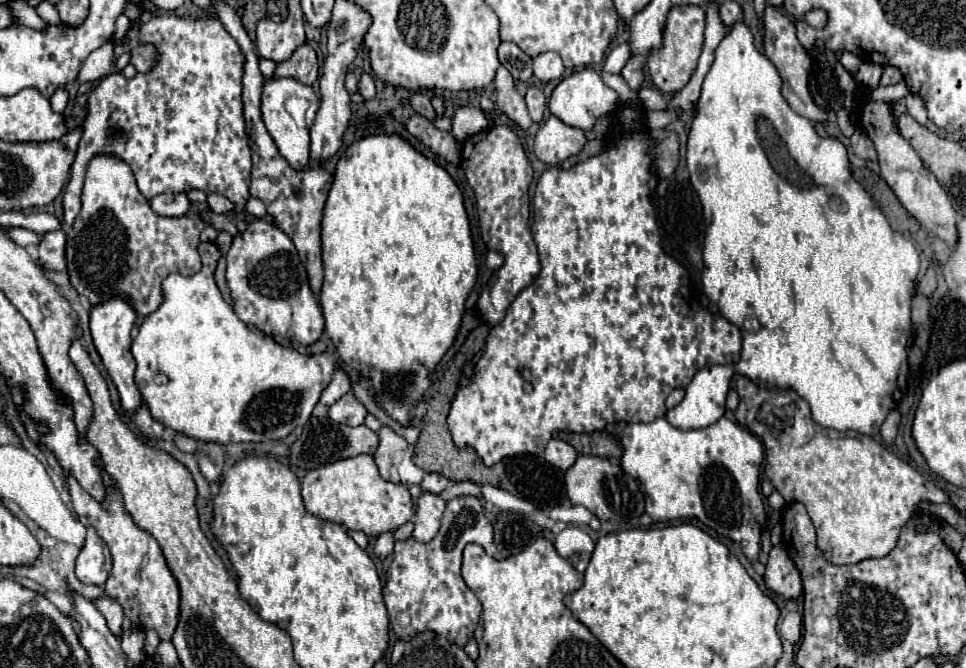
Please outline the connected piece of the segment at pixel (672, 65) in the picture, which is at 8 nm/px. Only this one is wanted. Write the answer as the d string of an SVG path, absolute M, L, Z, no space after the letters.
M677 5L669 11L665 33L663 33L663 47L653 51L647 67L653 79L653 85L663 91L665 95L671 95L673 91L681 91L693 71L697 69L697 59L703 49L703 31L705 31L705 9L699 5Z

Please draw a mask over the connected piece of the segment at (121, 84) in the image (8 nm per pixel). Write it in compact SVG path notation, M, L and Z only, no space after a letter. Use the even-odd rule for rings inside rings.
M153 17L141 27L141 43L155 43L159 49L157 67L147 75L127 79L123 75L107 75L91 93L87 103L87 117L83 123L83 137L75 161L71 165L71 179L63 193L65 225L71 225L81 211L81 187L87 165L97 155L115 155L125 161L137 179L141 193L151 199L161 193L181 193L203 189L205 193L221 193L235 203L235 211L243 213L249 199L251 149L243 119L241 77L245 55L239 43L225 31L217 17Z

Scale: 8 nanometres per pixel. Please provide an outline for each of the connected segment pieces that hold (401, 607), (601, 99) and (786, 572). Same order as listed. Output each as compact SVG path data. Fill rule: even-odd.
M461 495L447 503L441 529L433 541L419 543L409 537L395 543L393 561L387 569L385 581L385 605L397 639L411 641L417 633L433 631L443 635L449 643L463 647L473 637L481 617L481 603L461 577L461 559L467 543L477 543L489 555L495 555L493 525L487 521L481 501L471 495ZM399 613L407 613L411 617L407 627L397 623Z
M583 69L583 71L577 71L577 73L569 75L567 79L563 79L555 87L555 91L553 91L551 99L549 99L549 111L555 117L559 117L567 125L579 127L583 131L589 131L601 115L607 115L607 113L615 111L617 105L619 105L619 95L613 89L609 89L601 81L599 73L595 73L593 69Z
M781 545L771 547L763 581L769 591L779 593L785 599L797 599L803 593L799 571Z

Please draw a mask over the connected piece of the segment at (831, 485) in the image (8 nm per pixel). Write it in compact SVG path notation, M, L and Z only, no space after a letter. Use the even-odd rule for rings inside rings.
M743 375L737 379L737 393L739 393L739 397L749 397L749 407L747 407L749 417L745 417L743 421L747 421L745 427L749 427L753 433L757 433L759 439L763 441L767 479L773 483L773 487L783 495L783 499L787 503L799 501L807 507L807 513L817 529L817 545L829 561L833 561L837 565L851 565L851 563L857 563L857 561L869 559L869 557L885 557L893 549L901 527L913 515L917 515L917 503L921 503L921 501L947 503L949 501L947 495L939 487L935 487L931 481L923 479L911 465L903 463L897 455L889 453L885 447L881 447L871 437L853 433L853 431L841 433L841 431L817 425L811 419L809 405L797 393L787 391L787 395L795 403L793 425L791 425L791 429L779 429L779 431L761 429L761 423L757 421L761 403L771 399L775 393L759 389L751 379L747 379Z

